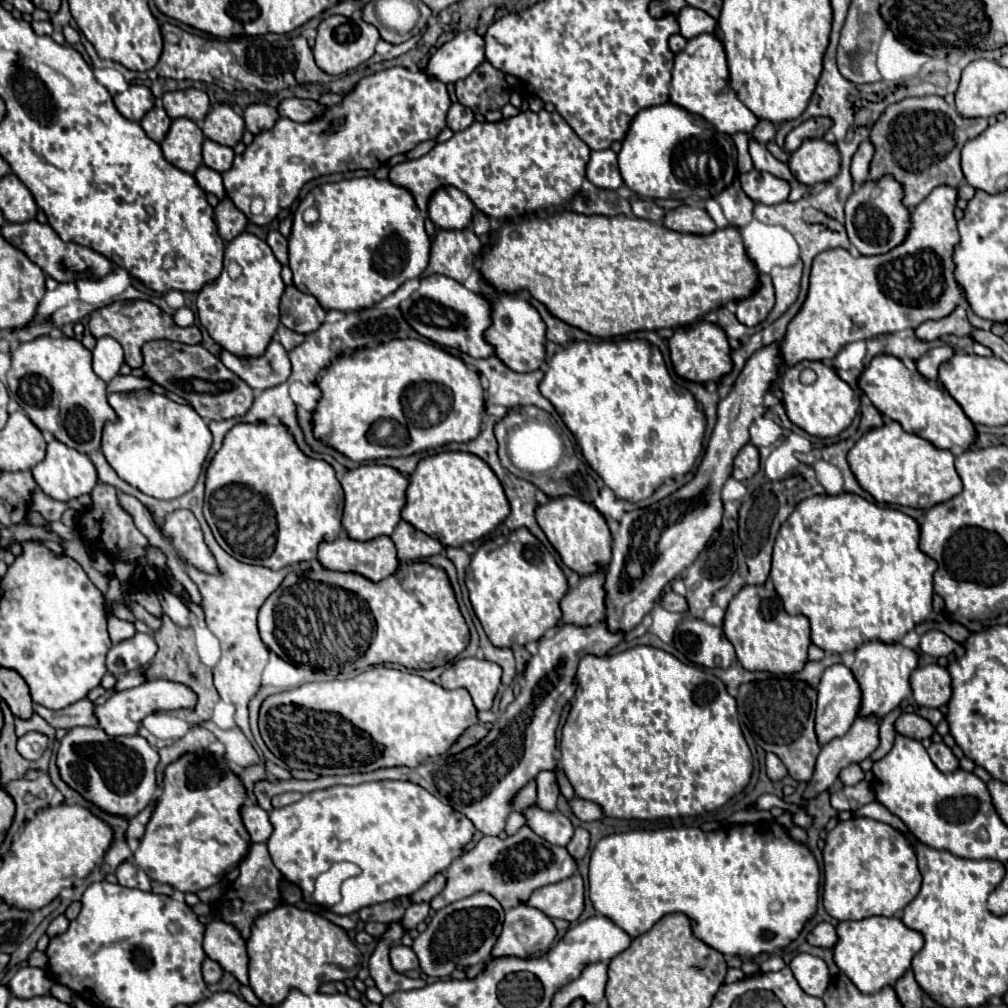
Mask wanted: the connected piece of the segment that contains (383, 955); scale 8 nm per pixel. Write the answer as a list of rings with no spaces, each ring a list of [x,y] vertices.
[[[399,921],[391,923],[389,929],[387,929],[387,933],[379,939],[379,945],[377,945],[375,953],[369,959],[371,979],[375,981],[377,989],[383,995],[391,995],[395,991],[407,991],[407,989],[421,989],[421,987],[427,985],[423,979],[409,979],[409,977],[393,971],[393,967],[389,963],[389,945],[393,941],[399,941],[401,935],[403,935],[401,923]]]

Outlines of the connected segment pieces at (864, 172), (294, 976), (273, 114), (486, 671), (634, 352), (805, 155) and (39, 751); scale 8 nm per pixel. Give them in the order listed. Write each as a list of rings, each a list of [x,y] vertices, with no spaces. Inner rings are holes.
[[[867,139],[859,145],[857,153],[853,155],[853,163],[851,163],[851,175],[853,175],[853,181],[857,185],[861,185],[869,179],[871,159],[873,159],[873,143]]]
[[[279,905],[273,911],[261,915],[247,941],[249,955],[249,985],[265,1005],[279,1005],[285,1001],[291,989],[303,993],[315,993],[321,983],[343,981],[359,957],[357,947],[345,933],[329,919],[303,911],[293,905]]]
[[[249,105],[245,111],[243,111],[243,119],[245,119],[245,127],[247,131],[251,131],[253,135],[265,131],[265,129],[271,129],[275,125],[275,121],[279,119],[279,113],[275,107],[269,107],[269,105]]]
[[[477,657],[457,659],[441,675],[441,685],[445,689],[465,687],[471,693],[471,699],[479,711],[491,709],[493,699],[501,687],[503,669],[497,663]]]
[[[575,341],[573,345],[567,345],[551,357],[539,387],[541,395],[553,403],[563,423],[575,435],[585,461],[619,499],[641,501],[651,497],[667,477],[689,473],[695,459],[703,451],[705,415],[697,409],[695,397],[687,389],[681,389],[673,383],[667,367],[655,365],[649,341]]]
[[[805,139],[801,143],[801,147],[797,151],[791,153],[791,159],[789,159],[789,169],[793,173],[793,177],[799,181],[799,183],[805,183],[805,185],[817,185],[817,183],[823,183],[823,181],[829,181],[831,177],[835,177],[839,173],[839,151],[835,145],[831,145],[829,141],[825,139]]]
[[[27,733],[17,743],[17,751],[29,761],[37,761],[45,753],[45,749],[47,749],[47,737],[41,733]]]

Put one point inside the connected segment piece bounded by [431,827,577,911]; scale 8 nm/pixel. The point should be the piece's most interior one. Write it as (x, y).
(538, 863)

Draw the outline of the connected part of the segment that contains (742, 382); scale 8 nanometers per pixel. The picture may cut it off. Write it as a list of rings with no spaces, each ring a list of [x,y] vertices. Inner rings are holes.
[[[773,343],[765,349],[759,349],[745,365],[737,381],[733,383],[733,389],[725,399],[719,401],[717,409],[717,425],[713,429],[713,435],[707,443],[705,455],[701,459],[701,465],[695,473],[695,477],[683,485],[679,491],[671,493],[669,497],[643,507],[635,511],[627,511],[621,519],[619,531],[613,535],[613,557],[609,561],[607,569],[607,581],[605,581],[605,591],[607,591],[607,625],[611,631],[631,631],[635,625],[641,623],[641,619],[655,607],[655,599],[663,591],[663,587],[681,575],[703,551],[705,543],[709,541],[711,533],[721,525],[721,515],[723,515],[723,503],[721,503],[721,489],[727,481],[727,477],[733,471],[733,459],[739,453],[739,449],[749,443],[749,427],[755,421],[755,417],[763,415],[763,395],[769,389],[769,383],[775,381],[783,371],[783,360],[779,359],[779,343]]]

